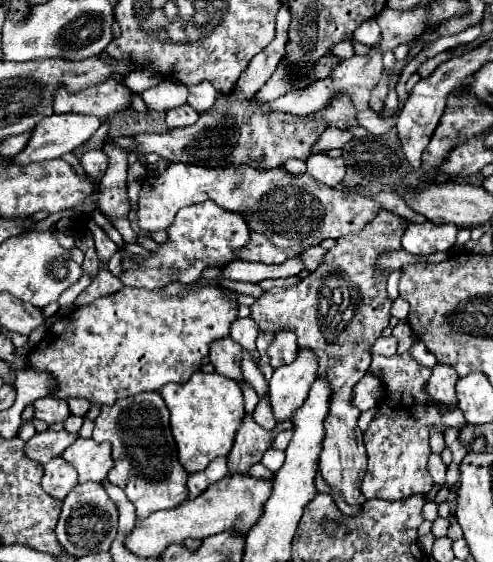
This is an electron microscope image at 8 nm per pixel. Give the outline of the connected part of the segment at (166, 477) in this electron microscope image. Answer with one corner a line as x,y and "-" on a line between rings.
158,391
138,393
120,399
110,407
102,407
96,417
94,435
96,443
112,443
114,467
108,471
108,481
124,489
126,497
136,507
136,517
144,519
160,509
170,509
188,499
188,471
176,457
176,441
170,431
168,409

